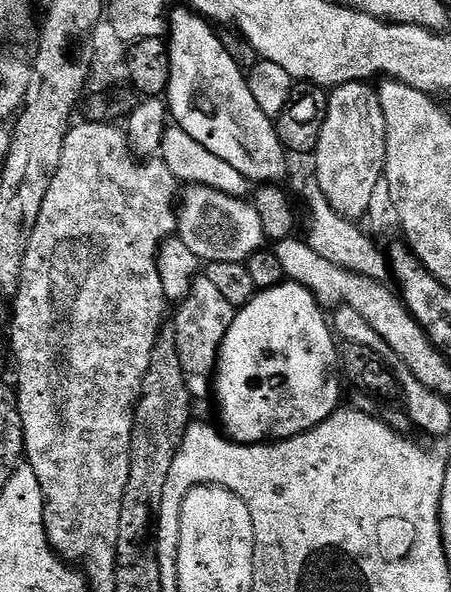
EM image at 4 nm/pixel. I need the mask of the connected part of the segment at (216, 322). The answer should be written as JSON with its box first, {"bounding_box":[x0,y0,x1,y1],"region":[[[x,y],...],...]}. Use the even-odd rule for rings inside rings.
{"bounding_box":[172,276,236,399],"region":[[[199,276],[192,284],[188,296],[177,303],[172,323],[176,332],[176,348],[179,349],[180,365],[187,381],[191,399],[211,397],[218,369],[218,353],[222,351],[224,336],[232,328],[236,307],[224,300],[224,295],[212,285],[212,280]]]}

